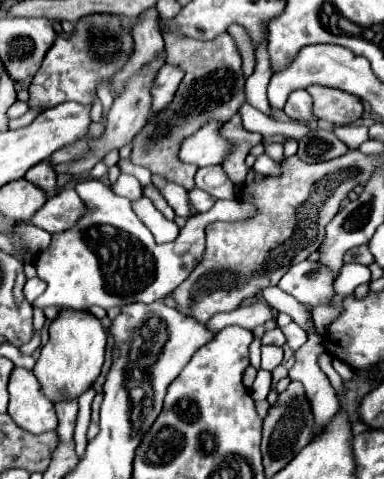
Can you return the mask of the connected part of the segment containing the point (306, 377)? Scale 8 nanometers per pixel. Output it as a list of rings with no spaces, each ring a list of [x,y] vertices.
[[[307,332],[307,342],[295,352],[295,364],[289,370],[289,378],[299,380],[305,386],[307,398],[311,400],[315,432],[319,432],[327,424],[327,420],[339,410],[337,394],[317,362],[319,354],[323,352],[323,338],[315,332]]]

